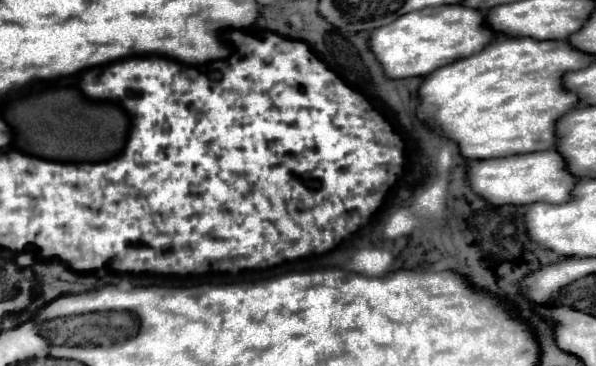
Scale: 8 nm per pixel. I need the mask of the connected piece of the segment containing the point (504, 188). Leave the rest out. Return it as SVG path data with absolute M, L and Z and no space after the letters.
M537 151L527 155L511 155L503 159L483 159L467 169L469 187L491 205L529 205L529 203L563 203L571 195L577 179L565 171L557 151Z

